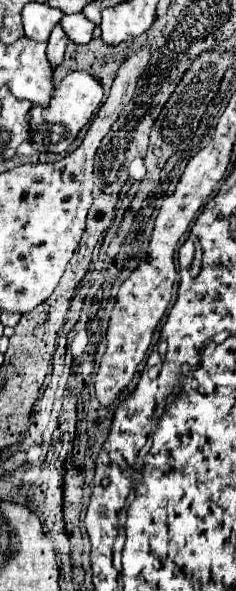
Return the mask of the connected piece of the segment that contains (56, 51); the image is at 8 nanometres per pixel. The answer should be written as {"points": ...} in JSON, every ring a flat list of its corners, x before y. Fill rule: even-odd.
{"points":[[57,25,47,41,47,59,51,59,51,67,59,67,63,61,63,53,67,47,67,35,61,25]]}

